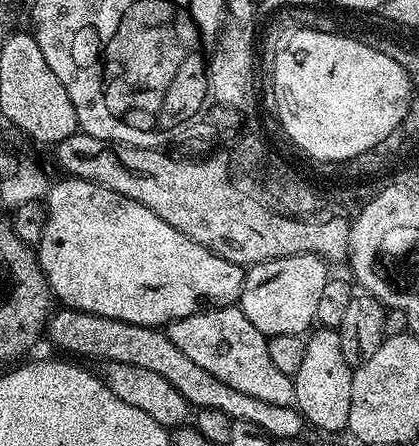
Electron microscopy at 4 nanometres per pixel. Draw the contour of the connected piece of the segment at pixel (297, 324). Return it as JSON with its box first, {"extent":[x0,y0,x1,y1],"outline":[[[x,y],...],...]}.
{"extent":[238,254,329,336],"outline":[[[294,254],[250,267],[243,275],[238,309],[242,310],[250,324],[266,336],[310,331],[315,322],[321,291],[329,277],[327,266],[328,263],[316,254]]]}

